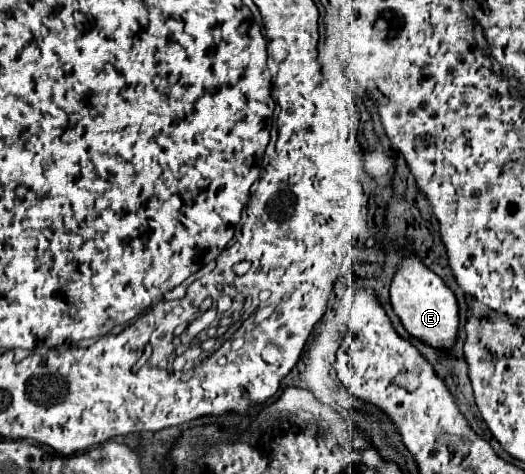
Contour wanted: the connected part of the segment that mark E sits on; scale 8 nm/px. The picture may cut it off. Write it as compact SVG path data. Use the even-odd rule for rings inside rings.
M413 253L403 255L403 263L391 285L391 307L401 319L405 331L437 351L451 351L459 331L459 307L453 291L429 271Z

